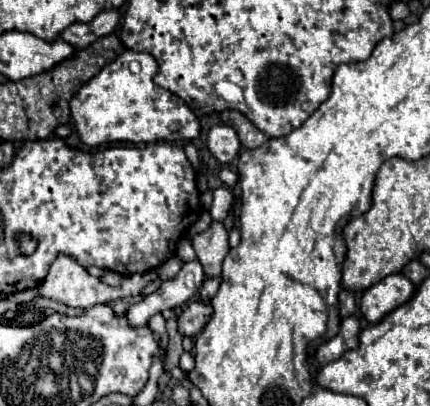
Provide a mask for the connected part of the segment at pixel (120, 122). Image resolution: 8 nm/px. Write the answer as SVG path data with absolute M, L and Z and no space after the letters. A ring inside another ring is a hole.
M125 51L85 83L71 101L71 115L81 141L89 147L99 147L103 143L149 143L163 139L187 143L197 139L201 133L201 121L195 109L175 93L159 87L153 81L157 73L159 67L149 53ZM131 61L141 65L139 73L129 71Z

